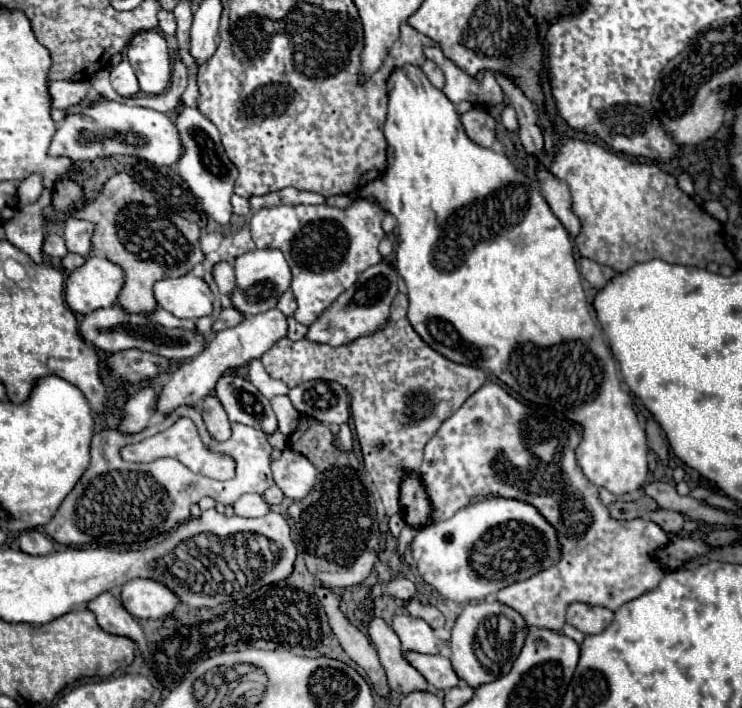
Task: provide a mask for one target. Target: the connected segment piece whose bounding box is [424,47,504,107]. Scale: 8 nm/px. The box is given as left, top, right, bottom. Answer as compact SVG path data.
M424 47L424 55L432 59L446 77L444 95L458 105L460 101L470 101L472 105L484 105L484 107L496 107L504 103L504 91L498 85L494 73L486 71L482 79L466 75L462 69L458 69L452 61L448 61L438 47Z

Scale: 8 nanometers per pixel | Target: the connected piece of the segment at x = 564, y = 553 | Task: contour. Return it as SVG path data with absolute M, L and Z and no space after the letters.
M486 381L474 395L470 395L464 405L448 417L436 435L428 441L424 449L424 461L420 465L420 481L430 499L430 519L428 523L438 523L452 517L458 509L466 507L476 497L500 495L506 499L524 501L540 511L540 515L556 529L560 543L560 561L526 581L512 583L496 593L496 599L514 611L518 611L528 627L544 627L558 631L564 627L564 615L570 603L588 603L616 611L624 603L652 591L658 587L666 569L656 561L656 551L668 545L668 535L652 521L612 521L608 509L600 503L598 487L592 485L580 465L576 463L574 451L580 443L578 427L564 417L536 417L534 411L506 393L498 383Z

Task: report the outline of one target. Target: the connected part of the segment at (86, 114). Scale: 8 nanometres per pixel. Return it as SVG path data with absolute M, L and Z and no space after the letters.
M98 97L90 107L82 103L78 113L68 115L50 145L50 155L66 155L74 161L94 161L106 155L136 155L166 167L172 167L182 153L180 133L170 115L146 107L126 107L124 103L106 101L104 97Z

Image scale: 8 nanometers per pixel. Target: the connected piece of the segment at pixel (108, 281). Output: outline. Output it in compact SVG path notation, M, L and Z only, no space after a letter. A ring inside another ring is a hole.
M100 255L86 259L82 267L66 279L64 297L74 313L88 315L102 307L112 307L124 285L124 271Z

